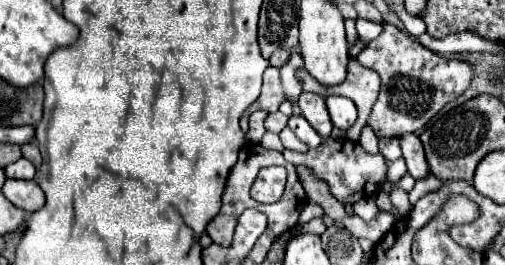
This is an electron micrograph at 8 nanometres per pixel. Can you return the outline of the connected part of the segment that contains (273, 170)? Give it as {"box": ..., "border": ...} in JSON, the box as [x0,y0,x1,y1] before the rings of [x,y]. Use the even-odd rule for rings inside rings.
{"box":[251,166,285,204],"border":[[[271,166],[263,168],[251,186],[251,196],[259,204],[273,204],[281,198],[285,188],[285,168],[283,166]]]}

